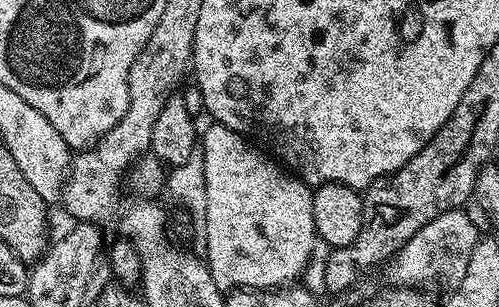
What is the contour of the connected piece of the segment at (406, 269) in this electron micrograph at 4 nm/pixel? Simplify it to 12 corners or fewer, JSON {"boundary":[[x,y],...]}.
{"boundary":[[439,213],[386,266],[395,287],[465,275],[481,232]]}

